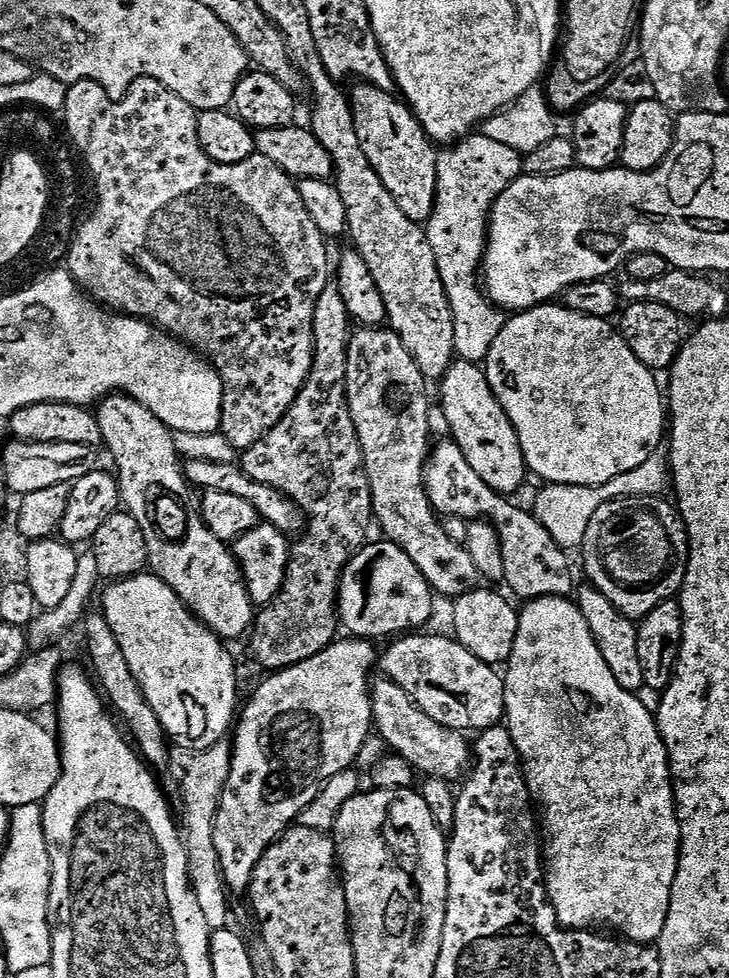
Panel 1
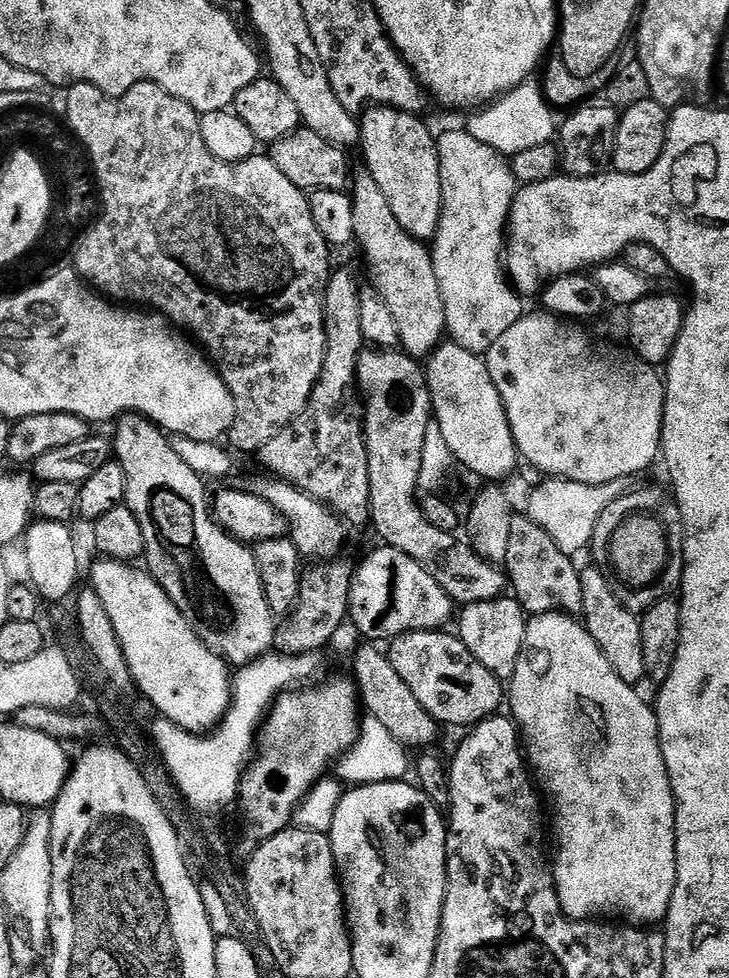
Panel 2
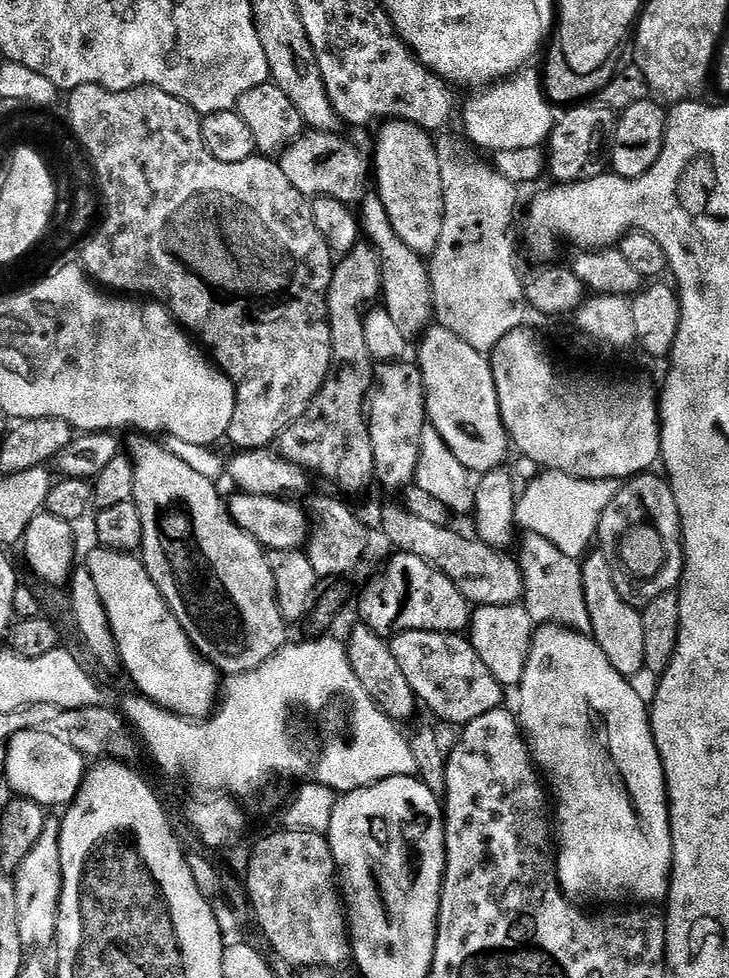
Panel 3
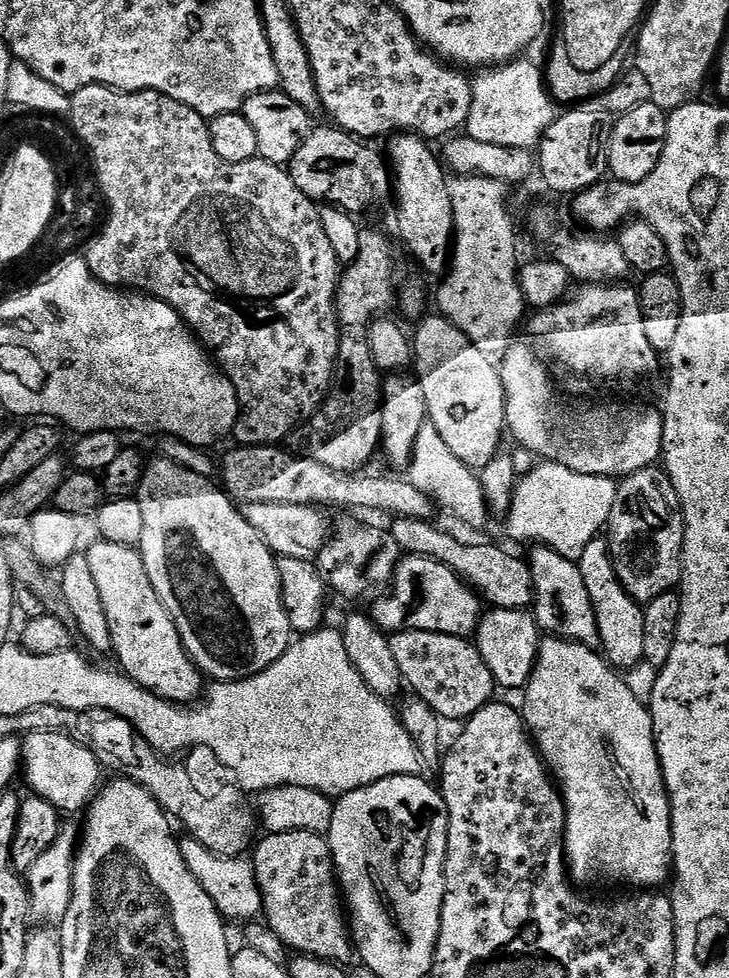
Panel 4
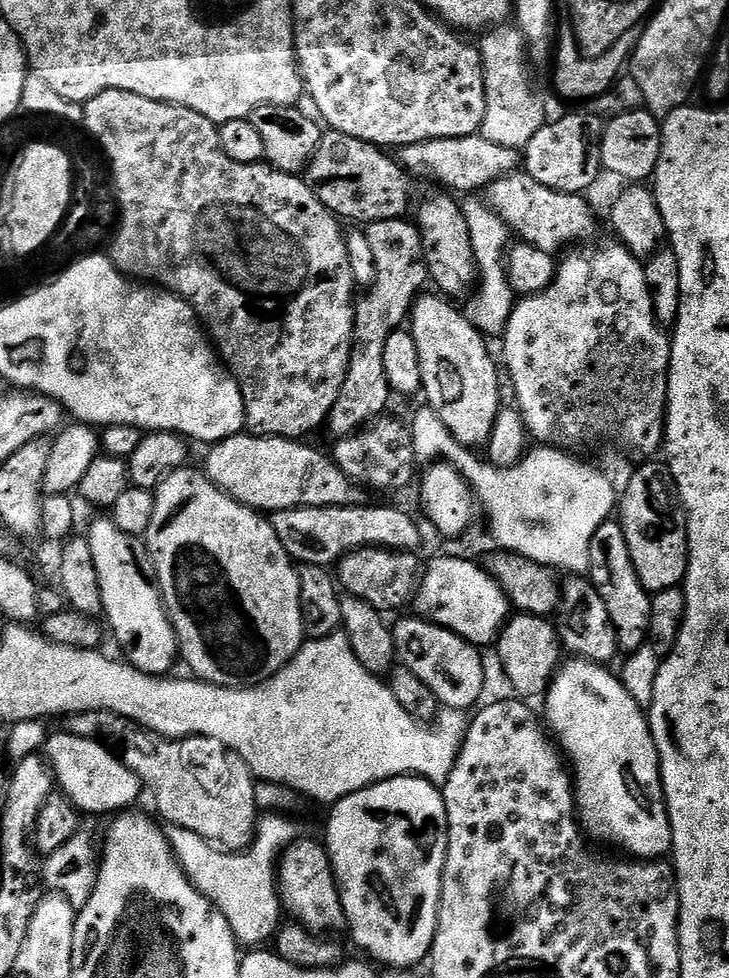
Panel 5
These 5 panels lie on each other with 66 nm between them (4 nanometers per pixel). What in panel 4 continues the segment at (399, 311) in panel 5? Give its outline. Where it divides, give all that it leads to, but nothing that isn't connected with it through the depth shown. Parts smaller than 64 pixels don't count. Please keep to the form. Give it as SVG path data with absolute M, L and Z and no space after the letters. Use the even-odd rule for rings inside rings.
M363 227L359 234L358 258L354 263L347 265L341 273L338 293L335 298L335 310L341 326L339 344L339 363L347 371L352 364L348 360L371 360L373 354L370 344L370 327L373 322L381 316L387 315L391 306L396 302L396 289L394 290L394 260L392 258L392 248L389 240L378 230Z

